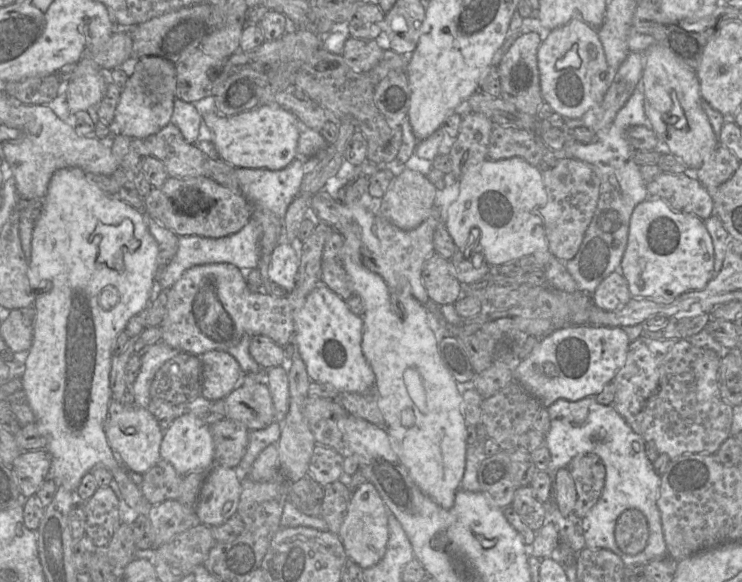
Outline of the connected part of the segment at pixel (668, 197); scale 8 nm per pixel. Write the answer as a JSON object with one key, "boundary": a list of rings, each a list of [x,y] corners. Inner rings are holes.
{"boundary":[[[663,172],[646,184],[649,198],[660,198],[674,210],[705,220],[714,214],[714,204],[708,190],[690,172]]]}

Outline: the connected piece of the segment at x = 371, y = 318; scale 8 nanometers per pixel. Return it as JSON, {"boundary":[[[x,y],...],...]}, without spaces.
{"boundary":[[[356,235],[344,236],[344,245],[342,248],[342,266],[351,280],[354,294],[361,297],[364,303],[364,316],[363,320],[363,339],[362,339],[362,351],[363,354],[371,366],[375,374],[375,385],[374,389],[378,395],[378,406],[382,412],[385,421],[385,430],[389,436],[390,444],[394,452],[398,455],[403,465],[406,467],[410,477],[414,483],[428,495],[435,503],[444,509],[450,509],[453,507],[455,502],[455,496],[457,491],[461,488],[461,482],[465,472],[466,466],[466,451],[467,451],[467,424],[464,418],[464,412],[462,410],[463,398],[462,394],[464,389],[473,388],[473,383],[457,383],[448,369],[443,364],[441,357],[438,352],[438,338],[431,330],[428,322],[428,307],[418,302],[411,295],[397,295],[399,300],[401,311],[398,311],[397,307],[391,303],[391,293],[388,285],[384,279],[366,268],[361,260],[360,256],[360,238]]]}

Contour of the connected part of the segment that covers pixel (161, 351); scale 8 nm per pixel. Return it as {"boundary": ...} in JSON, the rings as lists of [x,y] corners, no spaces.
{"boundary":[[[161,341],[151,345],[141,356],[140,371],[132,385],[136,406],[147,409],[151,401],[149,390],[156,372],[166,361],[178,353],[178,350]]]}

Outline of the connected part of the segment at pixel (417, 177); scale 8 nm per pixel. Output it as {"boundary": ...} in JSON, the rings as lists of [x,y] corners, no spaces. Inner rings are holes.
{"boundary":[[[404,169],[379,201],[378,213],[401,230],[413,230],[435,211],[436,193],[425,175]]]}

